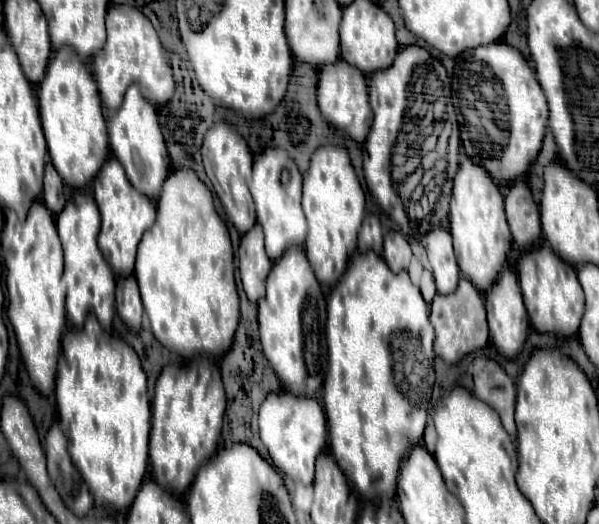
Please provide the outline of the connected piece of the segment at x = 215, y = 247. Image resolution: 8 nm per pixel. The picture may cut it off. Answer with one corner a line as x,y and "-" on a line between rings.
179,167
167,175
161,195
157,199
155,225
145,233
137,249
135,277
139,281
141,299
151,329
167,349
177,351
185,359
193,359
203,353
221,355
231,347
233,333
239,323
239,295
235,285
231,237
227,225
215,211
209,187
197,177
193,169

